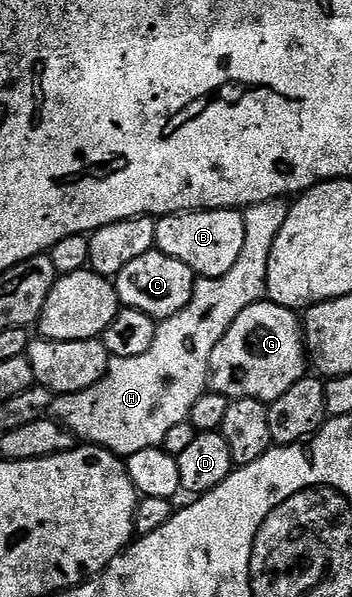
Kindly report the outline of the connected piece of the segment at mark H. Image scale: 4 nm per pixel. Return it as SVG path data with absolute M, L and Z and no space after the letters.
M280 198L246 209L243 212L245 246L241 246L241 254L233 265L233 270L229 270L229 274L221 274L221 278L196 279L195 293L193 298L189 298L189 306L167 320L158 321L153 346L149 346L141 358L110 357L105 374L93 386L73 394L56 395L52 399L50 419L69 429L80 441L96 444L98 448L107 448L120 458L137 454L137 450L160 447L165 434L169 434L173 426L188 423L193 402L197 402L197 398L208 391L211 359L217 342L225 338L225 330L233 326L241 310L249 310L249 306L258 304L266 297L269 254L273 250L277 234L281 234L281 226L285 226L288 207L288 201Z

